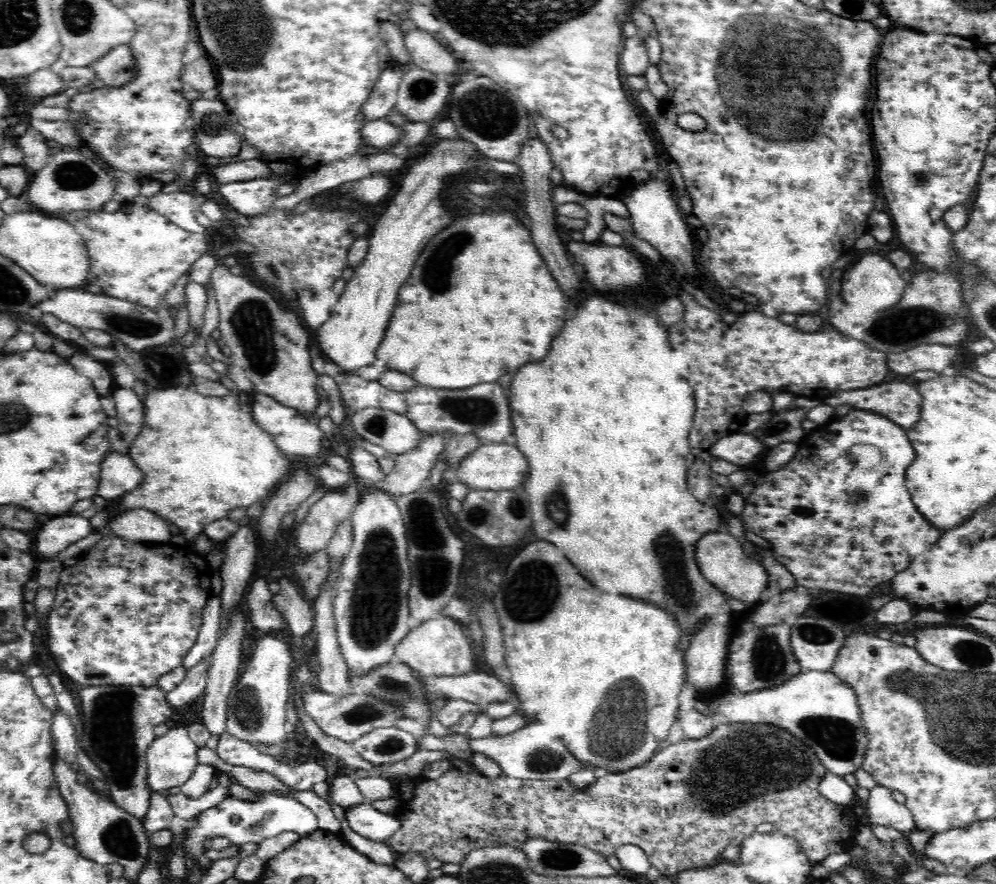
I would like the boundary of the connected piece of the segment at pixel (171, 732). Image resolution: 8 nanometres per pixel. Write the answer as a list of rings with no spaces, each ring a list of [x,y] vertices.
[[[193,707],[184,713],[185,721],[169,728],[168,732],[163,736],[156,737],[147,748],[145,757],[147,760],[147,785],[152,793],[162,792],[174,788],[174,786],[181,786],[194,774],[194,770],[199,766],[196,758],[196,751],[198,750],[195,742],[189,737],[187,726],[194,722],[192,719],[195,716]]]

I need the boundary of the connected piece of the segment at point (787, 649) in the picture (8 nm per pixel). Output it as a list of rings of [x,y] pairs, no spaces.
[[[791,623],[755,626],[748,632],[732,636],[728,647],[725,675],[728,684],[740,693],[750,693],[766,688],[774,688],[800,674],[800,664],[796,660],[790,644]]]

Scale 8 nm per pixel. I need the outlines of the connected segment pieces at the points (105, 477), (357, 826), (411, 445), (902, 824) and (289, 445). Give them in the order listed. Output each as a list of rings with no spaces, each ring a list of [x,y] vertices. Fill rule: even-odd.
[[[112,451],[101,464],[98,493],[107,500],[119,499],[136,490],[142,482],[142,472],[129,455]]]
[[[370,802],[349,806],[345,809],[345,819],[354,832],[376,842],[386,843],[387,838],[402,828],[396,813],[382,813]]]
[[[368,407],[356,411],[352,425],[361,438],[396,456],[412,451],[424,438],[408,416],[382,408]]]
[[[876,785],[870,790],[869,797],[864,803],[868,826],[882,825],[894,827],[898,830],[909,831],[915,828],[915,822],[911,810],[904,804],[899,804],[892,797],[892,789]]]
[[[261,392],[252,394],[252,417],[254,422],[262,430],[272,435],[276,447],[284,455],[300,455],[303,457],[318,457],[322,452],[322,439],[324,433],[318,427],[321,418],[329,416],[331,404],[326,400],[320,400],[320,406],[316,408],[316,413],[304,417],[295,408],[284,406],[276,402],[273,398]]]

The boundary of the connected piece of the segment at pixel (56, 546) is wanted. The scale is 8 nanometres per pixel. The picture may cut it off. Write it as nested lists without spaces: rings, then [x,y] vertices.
[[[62,516],[44,524],[36,534],[36,550],[44,556],[54,556],[66,550],[70,544],[86,538],[92,532],[92,524],[82,516]]]

